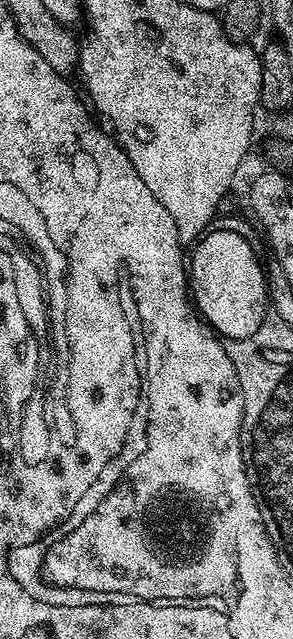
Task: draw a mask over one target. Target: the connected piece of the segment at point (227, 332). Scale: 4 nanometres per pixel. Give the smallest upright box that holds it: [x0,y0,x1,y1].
[189,229,265,340]

